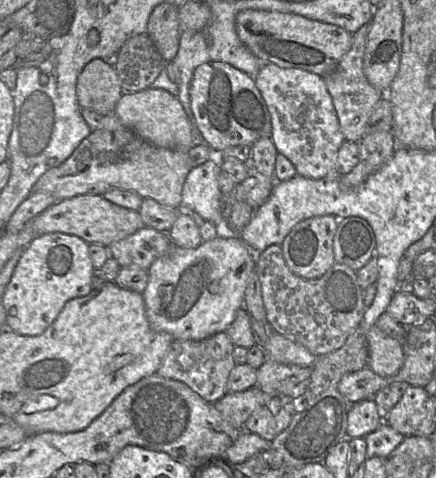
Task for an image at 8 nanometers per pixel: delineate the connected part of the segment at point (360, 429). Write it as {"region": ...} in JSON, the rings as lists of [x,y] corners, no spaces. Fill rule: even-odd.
{"region":[[[373,398],[353,403],[348,411],[346,438],[364,438],[373,432],[382,421]]]}

